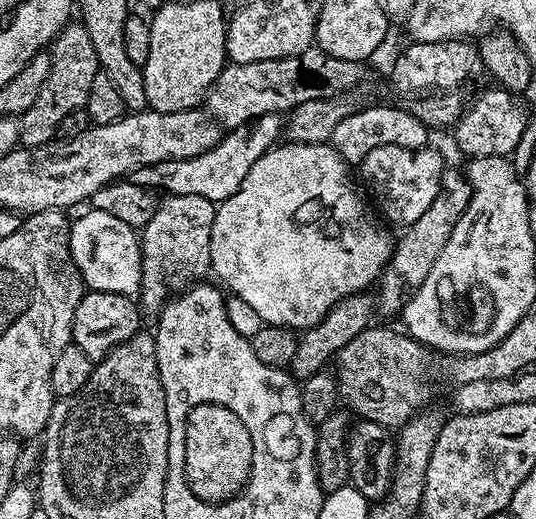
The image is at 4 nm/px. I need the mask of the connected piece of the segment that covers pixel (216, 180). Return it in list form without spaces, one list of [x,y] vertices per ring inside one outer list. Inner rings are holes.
[[[264,115],[222,134],[220,141],[211,149],[207,149],[207,153],[199,153],[197,157],[190,159],[159,161],[155,165],[140,167],[138,171],[132,172],[131,179],[140,187],[156,189],[170,195],[207,197],[207,201],[216,205],[236,193],[239,185],[243,185],[243,177],[251,173],[251,165],[255,165],[255,161],[259,161],[259,157],[263,157],[263,153],[267,153],[282,135],[282,116]]]

